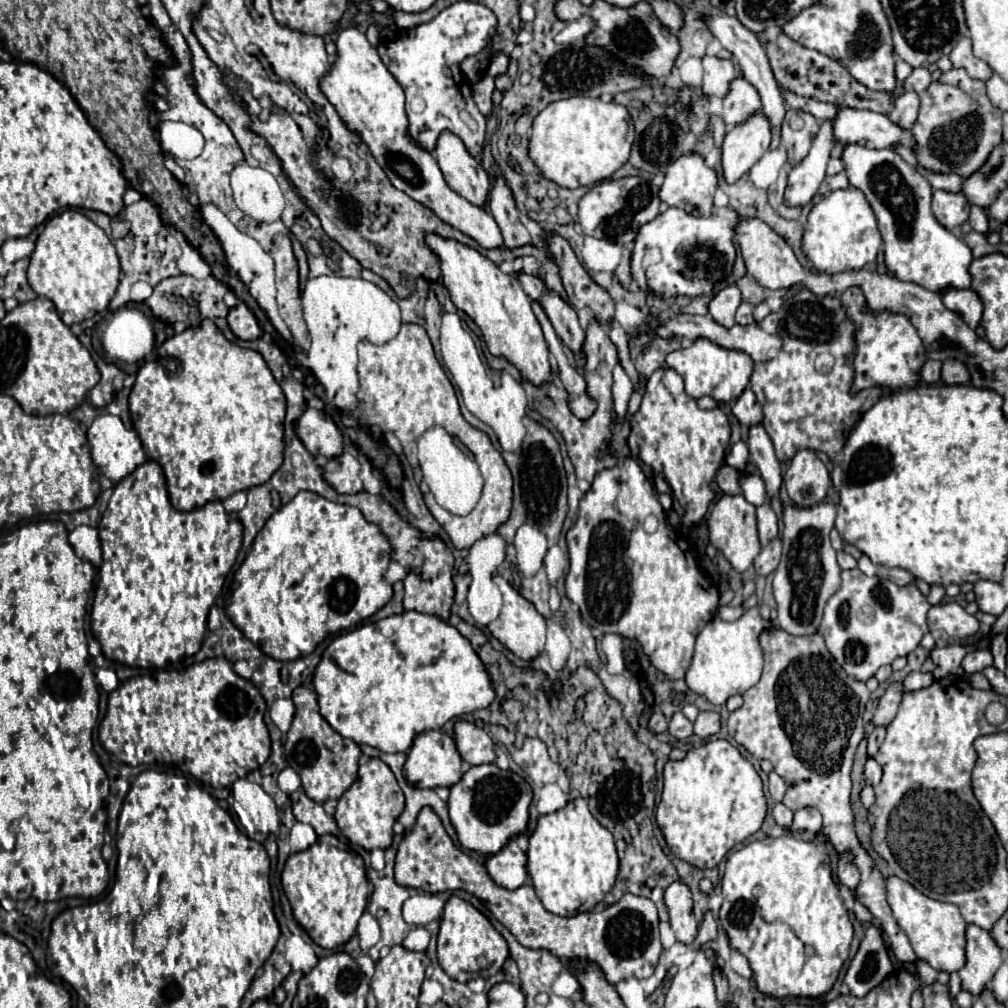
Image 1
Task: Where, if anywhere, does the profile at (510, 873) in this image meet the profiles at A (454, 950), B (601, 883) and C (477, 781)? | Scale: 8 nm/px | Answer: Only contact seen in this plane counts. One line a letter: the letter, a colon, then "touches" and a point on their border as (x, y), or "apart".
A: apart
B: touches (525, 865)
C: touches (500, 848)

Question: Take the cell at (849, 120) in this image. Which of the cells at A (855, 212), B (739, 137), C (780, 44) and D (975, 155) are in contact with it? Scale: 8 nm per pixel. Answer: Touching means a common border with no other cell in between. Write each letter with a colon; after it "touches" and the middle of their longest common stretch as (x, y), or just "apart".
A: apart
B: apart
C: touches (864, 108)
D: touches (912, 139)

